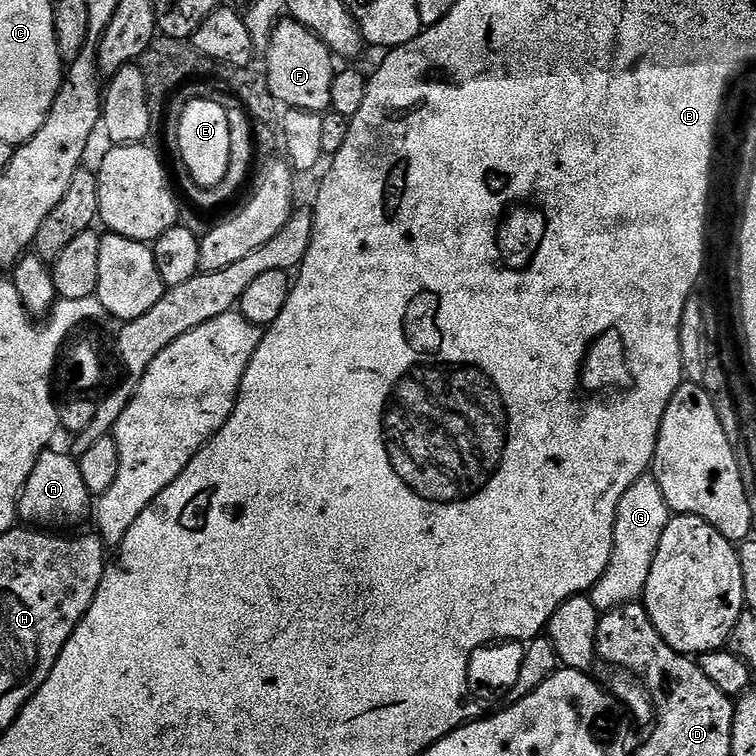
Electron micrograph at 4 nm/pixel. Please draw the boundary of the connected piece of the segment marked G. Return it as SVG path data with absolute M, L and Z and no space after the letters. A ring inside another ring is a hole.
M651 474L640 476L634 486L630 486L630 490L622 494L614 522L614 546L610 562L590 593L597 613L606 613L612 608L631 604L643 597L646 578L650 578L650 562L654 562L658 541L662 538L662 530L666 530L669 519L670 509L666 498L662 498L662 490L658 490L658 482Z

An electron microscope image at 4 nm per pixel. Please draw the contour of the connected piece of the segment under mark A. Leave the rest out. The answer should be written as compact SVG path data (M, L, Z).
M63 451L41 452L30 478L24 483L18 501L18 516L25 525L43 526L48 530L64 530L67 524L80 524L88 516L88 507L94 498L82 482L79 463Z

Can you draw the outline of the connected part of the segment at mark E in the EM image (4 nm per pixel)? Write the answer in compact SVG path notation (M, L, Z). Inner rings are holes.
M192 98L185 108L179 109L180 121L176 124L176 144L180 147L180 160L188 171L187 179L203 188L213 188L226 178L226 169L230 166L230 118L228 108L220 105L216 98Z

